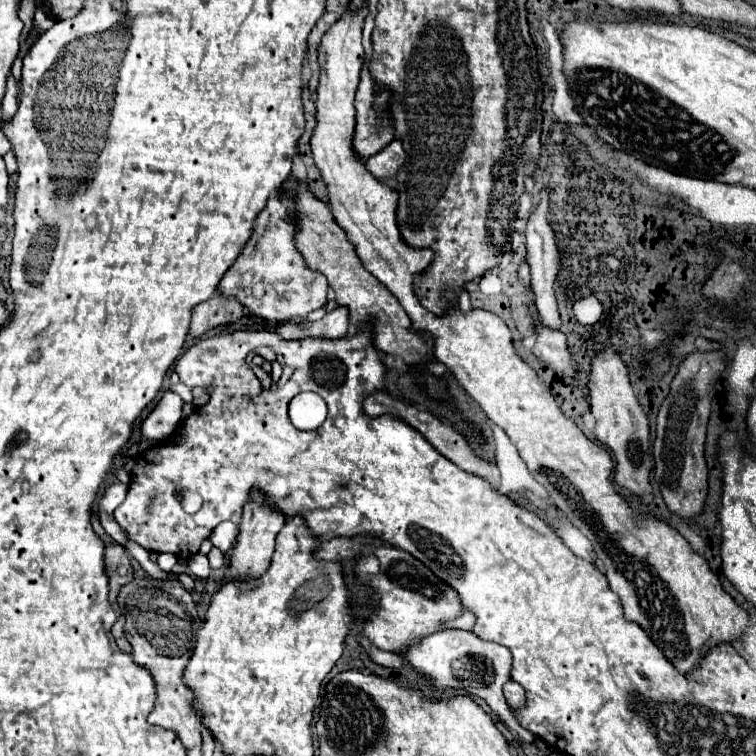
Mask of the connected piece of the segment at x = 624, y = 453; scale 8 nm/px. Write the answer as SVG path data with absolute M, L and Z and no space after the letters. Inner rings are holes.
M612 347L600 351L592 359L590 409L596 419L594 437L600 445L606 445L610 449L610 453L614 455L614 461L616 461L614 481L636 497L652 495L652 487L650 487L652 457L648 451L650 449L650 425L648 425L648 419L642 413L638 399L634 395L634 389L630 385L628 369Z

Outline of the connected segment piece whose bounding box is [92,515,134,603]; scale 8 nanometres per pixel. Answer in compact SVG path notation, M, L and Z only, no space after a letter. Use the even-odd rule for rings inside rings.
M92 515L92 527L96 531L98 537L104 539L104 545L106 545L106 551L104 551L104 563L106 563L106 573L108 573L108 579L110 579L110 601L114 603L116 601L116 595L120 591L122 585L126 585L132 575L134 575L134 569L130 565L130 557L126 553L126 549L118 543L114 543L102 529L102 525L98 523L98 517Z

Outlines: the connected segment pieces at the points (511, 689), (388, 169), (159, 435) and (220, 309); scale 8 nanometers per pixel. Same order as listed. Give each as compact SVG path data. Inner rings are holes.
M508 681L508 683L504 685L504 697L506 697L506 701L510 703L510 707L512 707L512 709L522 707L522 705L526 703L524 687L522 687L520 683L516 683L516 681Z
M392 141L386 149L382 149L380 153L376 153L374 157L370 157L366 161L366 167L370 167L372 175L380 177L394 177L398 173L398 169L402 167L406 159L406 153L402 149L400 141Z
M166 391L162 399L156 403L156 407L150 411L150 415L142 421L140 425L142 437L154 441L162 441L170 437L176 431L176 425L180 423L182 405L184 401L176 393Z
M214 295L212 299L194 307L190 335L202 337L208 329L226 325L230 321L238 321L242 315L244 315L242 303L234 303L234 299L222 299L220 295Z

